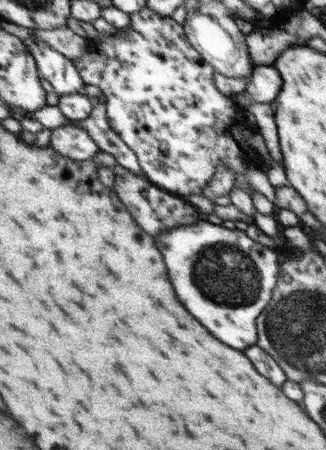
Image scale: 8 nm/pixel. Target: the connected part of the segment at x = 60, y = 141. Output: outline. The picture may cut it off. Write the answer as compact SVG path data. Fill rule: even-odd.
M78 122L55 129L51 148L58 154L77 161L94 159L101 152L99 142L87 128L81 128Z

